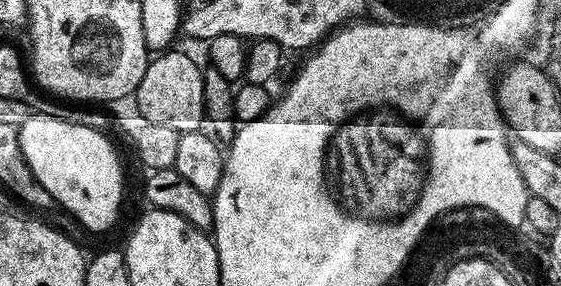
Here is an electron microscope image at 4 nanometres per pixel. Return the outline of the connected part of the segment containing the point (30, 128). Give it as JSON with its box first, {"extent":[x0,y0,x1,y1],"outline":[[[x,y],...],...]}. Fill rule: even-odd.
{"extent":[20,114,124,232],"outline":[[[32,114],[20,127],[21,150],[34,178],[49,191],[57,205],[92,232],[104,232],[116,224],[124,200],[124,172],[105,133],[60,120]]]}

